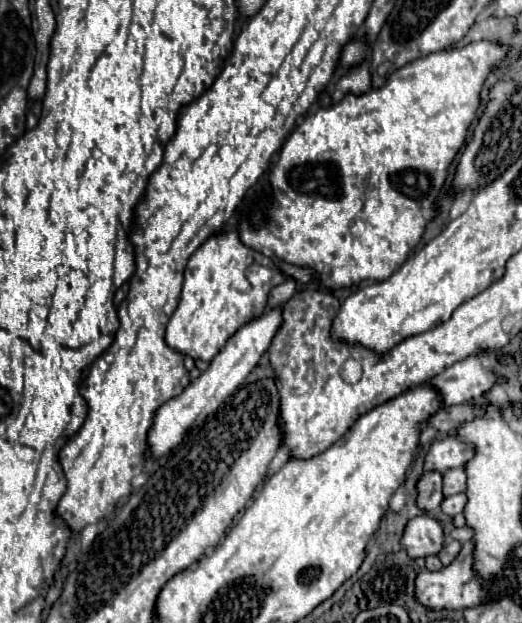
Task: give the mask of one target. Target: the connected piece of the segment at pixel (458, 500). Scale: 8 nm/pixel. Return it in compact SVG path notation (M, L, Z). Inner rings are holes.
M459 493L459 495L451 495L451 497L445 497L445 501L441 503L441 509L447 513L447 515L457 515L465 509L467 505L467 495L465 493Z

